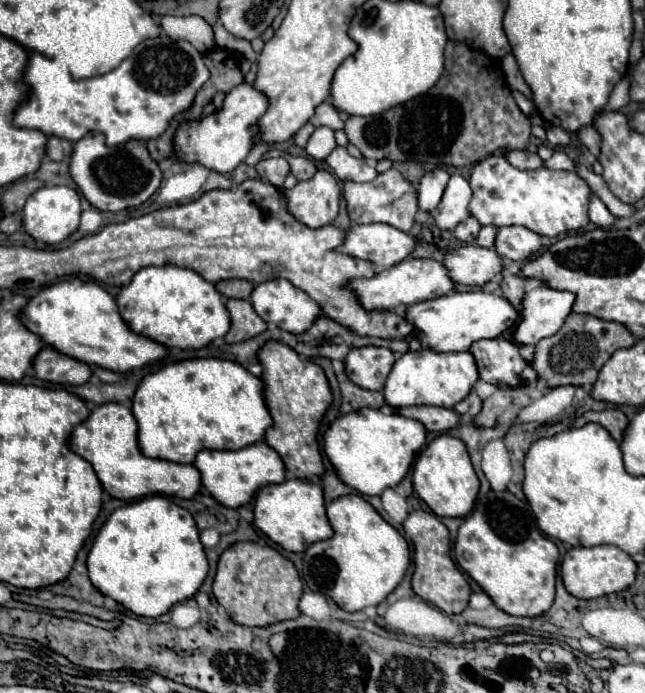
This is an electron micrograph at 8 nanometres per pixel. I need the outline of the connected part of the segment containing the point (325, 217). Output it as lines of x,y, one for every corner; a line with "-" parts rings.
320,169
312,179
284,191
288,211
304,225
318,229
330,225
340,211
340,185
330,171

